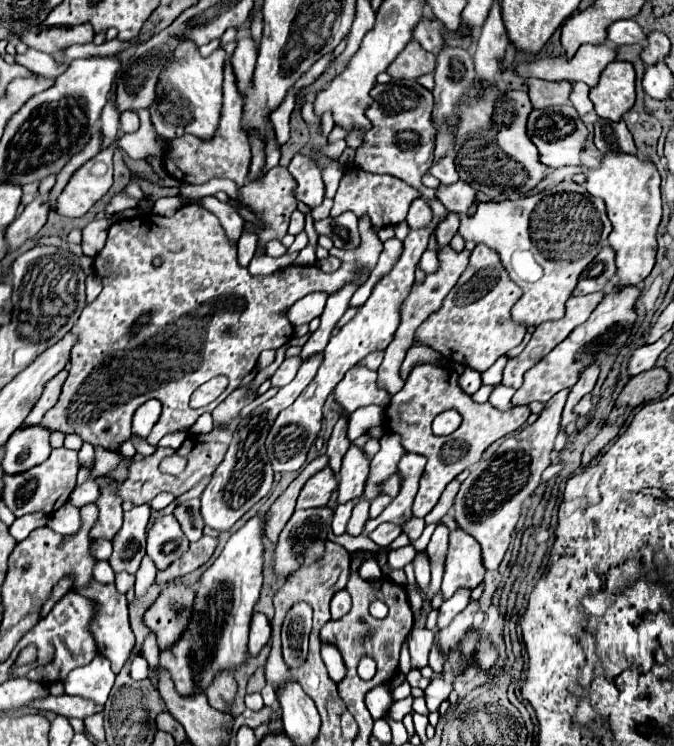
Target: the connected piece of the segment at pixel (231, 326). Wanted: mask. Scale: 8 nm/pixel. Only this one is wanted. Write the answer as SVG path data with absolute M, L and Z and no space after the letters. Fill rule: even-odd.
M186 204L186 206L182 206L172 218L154 216L154 214L152 214L152 216L150 216L150 232L152 232L152 234L150 234L150 236L142 236L142 232L140 232L142 228L140 228L140 226L142 226L146 220L148 220L146 214L140 214L138 218L118 220L118 222L114 222L114 224L110 226L106 246L104 246L104 248L96 254L96 258L94 258L94 268L96 268L96 274L102 278L104 288L102 288L100 296L98 296L94 302L86 304L86 308L82 310L82 314L80 314L80 318L78 318L78 322L76 322L76 326L74 326L74 332L78 332L78 342L76 342L76 346L72 348L72 360L70 360L68 378L66 378L66 382L64 382L64 386L62 386L62 392L60 392L58 402L54 404L54 408L52 408L50 412L46 412L46 416L44 416L42 422L40 422L40 426L46 428L48 432L78 434L78 436L82 436L84 442L88 442L88 444L92 444L92 446L102 446L102 448L112 450L112 452L118 452L120 444L128 440L128 436L130 436L130 422L132 422L134 410L136 410L140 404L144 404L146 400L150 400L150 398L156 398L156 400L162 402L160 418L146 439L150 445L156 446L160 438L166 436L166 434L172 434L172 432L176 432L176 430L180 430L180 428L192 426L192 424L200 418L200 414L212 412L222 400L231 394L234 388L240 384L242 376L246 376L248 372L254 370L256 360L258 360L258 356L260 356L262 350L280 348L280 346L284 346L284 344L292 338L292 324L288 322L286 312L288 312L288 308L290 308L296 300L304 298L304 296L310 294L310 292L334 294L334 292L338 292L338 288L342 288L344 284L352 281L356 281L360 287L365 283L370 274L370 272L367 271L360 273L355 261L352 261L342 262L341 267L333 273L322 272L322 270L318 270L318 266L292 266L292 268L284 268L284 270L272 272L272 274L268 274L268 276L250 276L250 272L248 272L244 266L240 266L238 260L236 260L236 244L232 244L232 242L228 240L228 236L226 236L226 232L224 232L224 228L220 226L218 218L216 218L212 212L208 212L206 208L200 208L200 206L194 206L194 204ZM142 314L152 314L152 316L150 316L150 320L148 320L142 328L134 328L134 326L138 324L138 320L140 320ZM214 376L226 376L226 378L230 380L230 384L228 384L228 387L224 390L224 394L219 396L218 400L214 400L210 406L204 406L204 408L200 408L200 410L192 410L192 408L188 406L188 400L190 400L192 392L194 392L198 386L202 386L202 380L208 382L208 380L214 378Z

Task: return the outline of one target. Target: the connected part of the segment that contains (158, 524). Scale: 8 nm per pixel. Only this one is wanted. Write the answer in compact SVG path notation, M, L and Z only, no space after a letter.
M160 516L154 520L152 528L148 530L148 546L146 546L146 554L148 558L156 564L156 570L164 570L168 568L168 564L172 564L174 560L178 560L178 556L182 556L182 552L186 552L188 548L188 540L182 532L182 528L178 526L178 522L174 520L174 516Z

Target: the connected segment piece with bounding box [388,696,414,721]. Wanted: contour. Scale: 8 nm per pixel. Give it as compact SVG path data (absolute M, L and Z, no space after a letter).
M408 696L408 698L395 702L389 709L388 715L396 721L401 721L402 717L412 709L413 700L414 698L412 696Z

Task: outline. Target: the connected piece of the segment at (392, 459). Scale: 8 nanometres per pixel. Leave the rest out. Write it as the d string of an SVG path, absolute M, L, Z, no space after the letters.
M384 434L380 438L380 450L370 460L370 476L364 490L364 496L368 500L374 500L380 494L380 482L384 482L388 476L398 472L396 464L402 458L402 454L406 454L406 450L400 444L400 436Z

